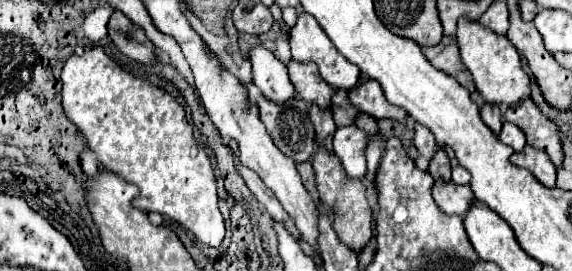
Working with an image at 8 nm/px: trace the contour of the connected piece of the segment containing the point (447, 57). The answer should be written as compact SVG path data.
M456 44L446 46L446 48L432 60L432 66L436 66L438 70L454 76L466 90L474 92L474 80L472 80L470 72L466 72L466 66L464 66L462 60L460 60L460 52L458 52L458 46L456 46Z

